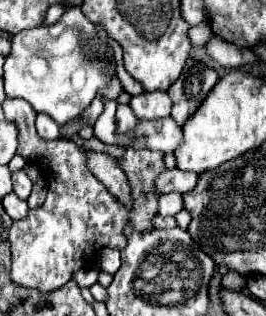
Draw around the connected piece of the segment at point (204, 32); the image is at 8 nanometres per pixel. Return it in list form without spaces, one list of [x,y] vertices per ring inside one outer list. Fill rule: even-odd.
[[[200,22],[198,26],[188,30],[188,40],[192,46],[204,46],[210,38],[212,38],[212,32],[210,32],[210,26],[206,22]]]

